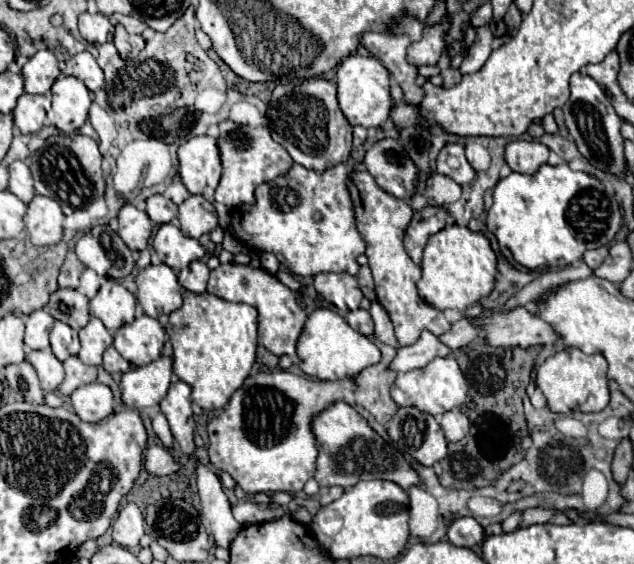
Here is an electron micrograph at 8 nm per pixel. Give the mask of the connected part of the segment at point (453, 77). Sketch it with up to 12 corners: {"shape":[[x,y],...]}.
{"shape":[[442,54],[438,66],[444,76],[444,86],[460,82],[460,72],[450,68],[448,56]]}

